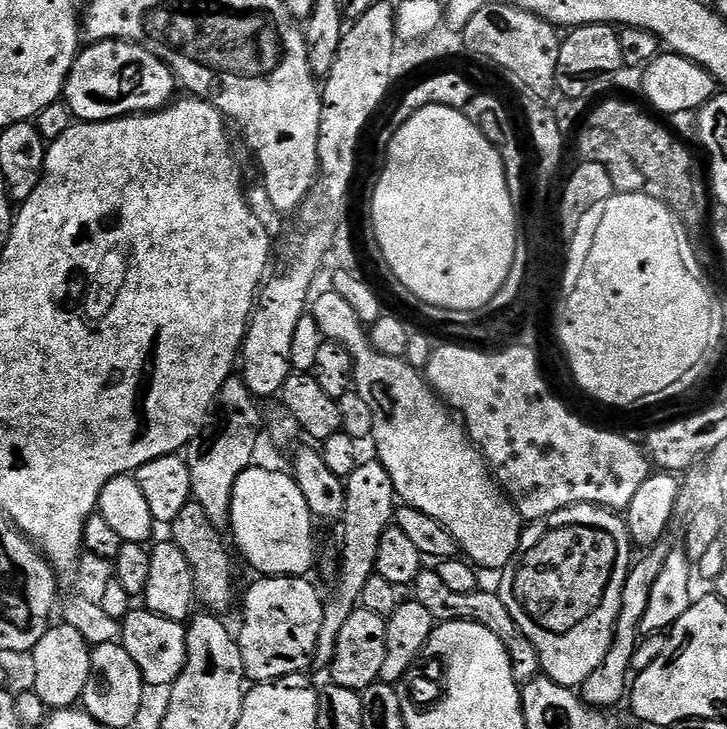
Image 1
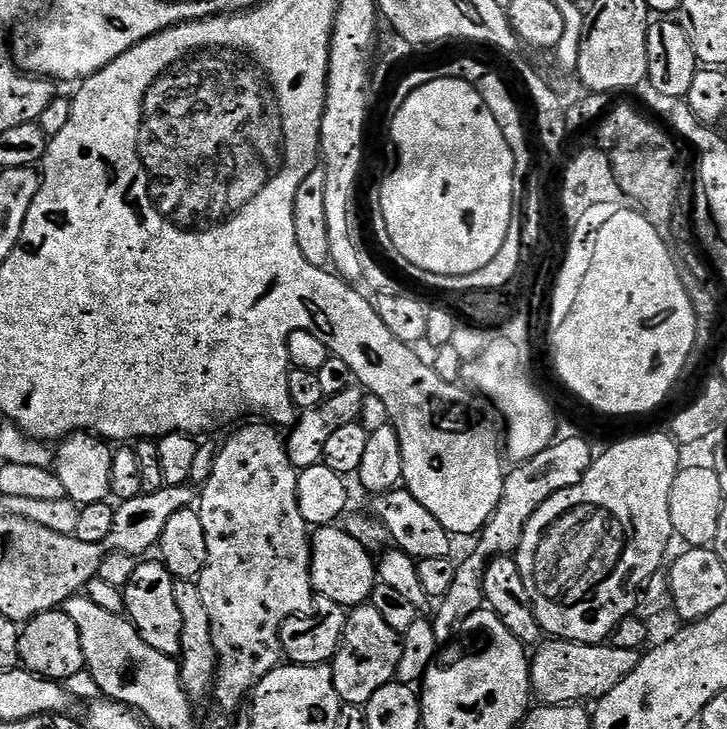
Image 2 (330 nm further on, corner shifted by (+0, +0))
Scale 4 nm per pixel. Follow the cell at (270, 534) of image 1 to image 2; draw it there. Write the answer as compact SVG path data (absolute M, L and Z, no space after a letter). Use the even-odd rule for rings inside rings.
M340 526L316 528L311 537L313 589L323 599L333 600L346 610L369 603L378 583L378 568L374 563L373 553L354 542L354 538L350 538L350 534L346 534Z

